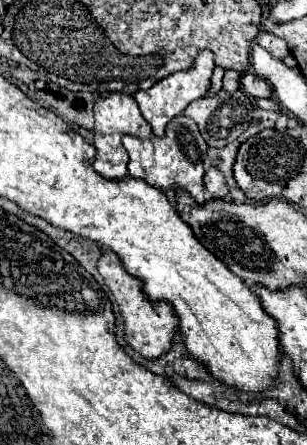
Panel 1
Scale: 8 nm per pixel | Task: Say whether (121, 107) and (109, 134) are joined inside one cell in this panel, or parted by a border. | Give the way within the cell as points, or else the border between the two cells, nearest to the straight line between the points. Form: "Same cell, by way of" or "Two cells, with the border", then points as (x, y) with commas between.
Same cell, by way of (110, 123)

